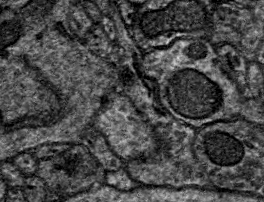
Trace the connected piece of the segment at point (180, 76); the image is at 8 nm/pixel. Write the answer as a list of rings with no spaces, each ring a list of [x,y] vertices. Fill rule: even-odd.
[[[183,38],[170,46],[144,52],[142,74],[153,80],[160,104],[177,120],[196,130],[216,121],[228,121],[239,117],[244,95],[238,85],[222,69],[215,46],[207,38]]]

